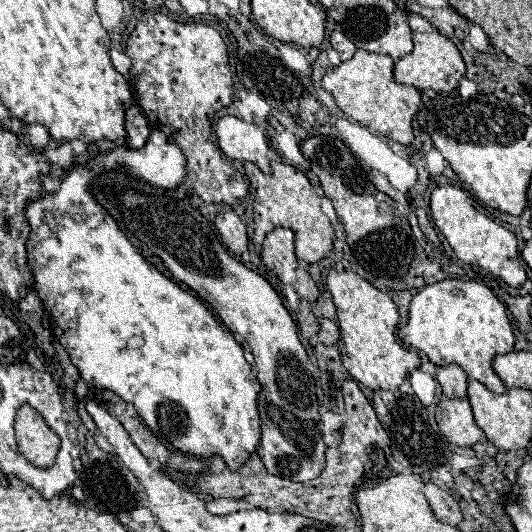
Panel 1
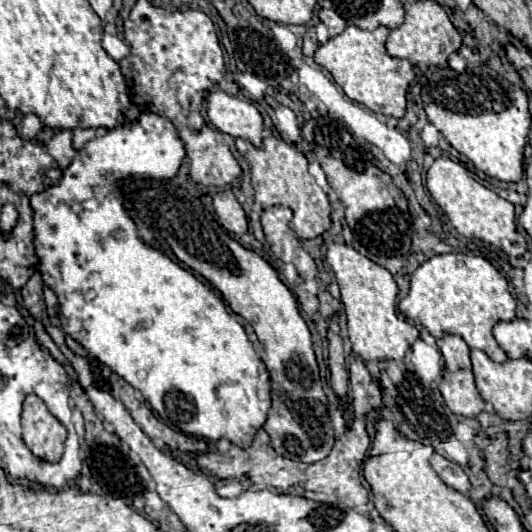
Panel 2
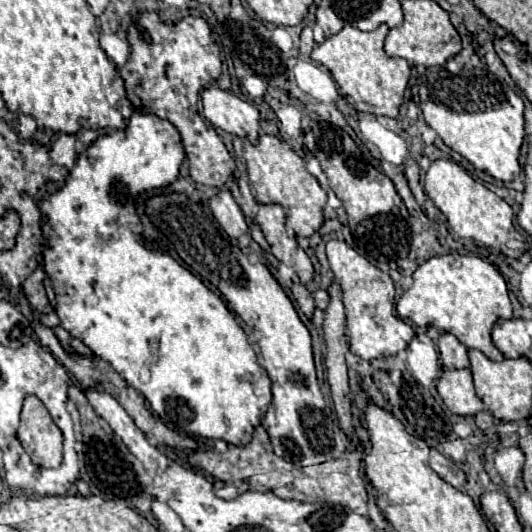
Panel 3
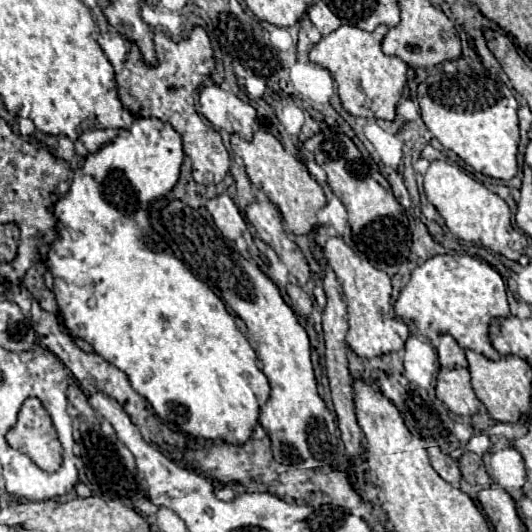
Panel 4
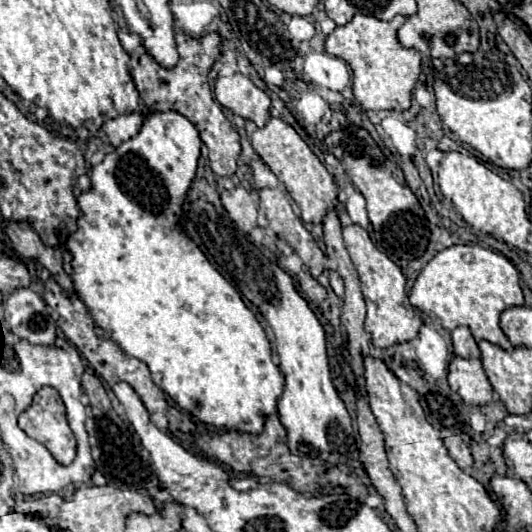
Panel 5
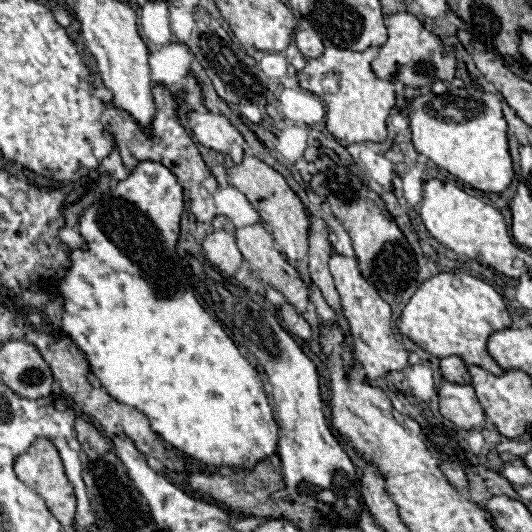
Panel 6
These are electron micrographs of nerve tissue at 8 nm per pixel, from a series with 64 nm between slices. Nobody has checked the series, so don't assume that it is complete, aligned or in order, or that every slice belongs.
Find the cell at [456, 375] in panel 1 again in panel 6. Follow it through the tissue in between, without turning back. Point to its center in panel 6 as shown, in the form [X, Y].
[454, 370]

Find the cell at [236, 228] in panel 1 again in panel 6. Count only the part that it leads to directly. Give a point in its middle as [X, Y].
[221, 251]

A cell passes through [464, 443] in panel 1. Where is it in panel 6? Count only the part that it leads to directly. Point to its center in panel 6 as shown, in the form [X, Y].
[459, 404]

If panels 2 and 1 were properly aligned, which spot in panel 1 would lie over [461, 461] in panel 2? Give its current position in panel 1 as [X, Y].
[452, 489]

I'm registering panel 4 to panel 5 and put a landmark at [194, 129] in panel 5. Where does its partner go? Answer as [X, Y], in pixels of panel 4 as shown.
[176, 140]

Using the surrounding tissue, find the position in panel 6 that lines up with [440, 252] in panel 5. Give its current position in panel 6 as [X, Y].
[428, 280]

